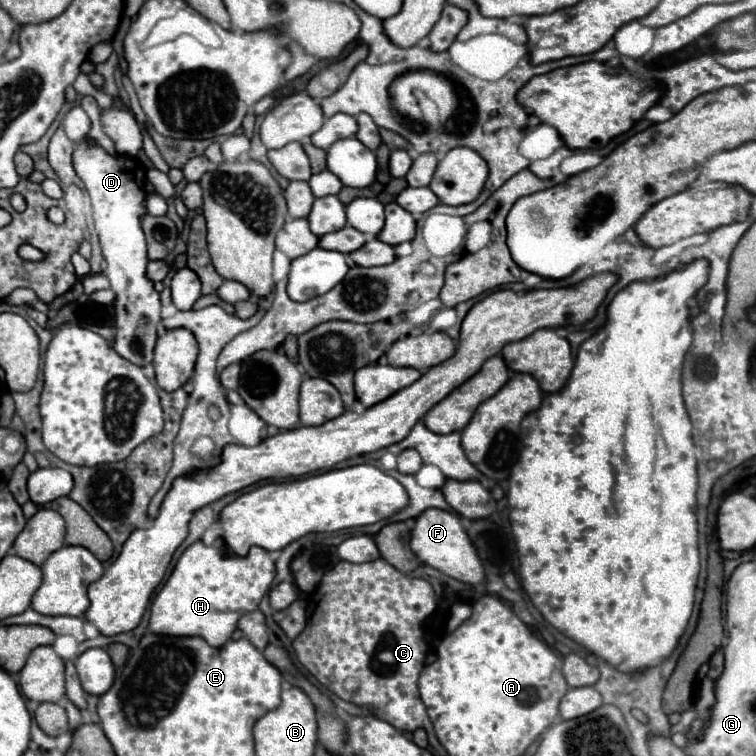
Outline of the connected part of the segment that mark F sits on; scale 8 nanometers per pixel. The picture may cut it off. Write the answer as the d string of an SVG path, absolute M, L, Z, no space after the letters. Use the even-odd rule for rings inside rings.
M425 510L417 518L415 528L411 530L409 544L421 562L437 568L439 572L443 572L459 582L465 582L471 586L487 582L487 576L485 576L485 570L477 556L477 550L473 548L467 532L463 530L457 514L451 514L447 510Z

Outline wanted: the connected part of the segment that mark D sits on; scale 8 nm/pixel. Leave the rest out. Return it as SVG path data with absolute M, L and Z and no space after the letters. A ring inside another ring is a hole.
M85 136L75 144L73 168L91 196L95 228L99 234L103 256L107 260L105 274L111 280L111 288L121 298L127 312L127 318L117 318L117 334L113 348L125 360L137 366L151 364L153 346L157 340L157 324L161 322L161 302L159 292L153 288L153 282L145 276L147 246L141 228L141 216L147 214L143 206L143 200L147 196L145 166L135 156L109 154L95 140Z

